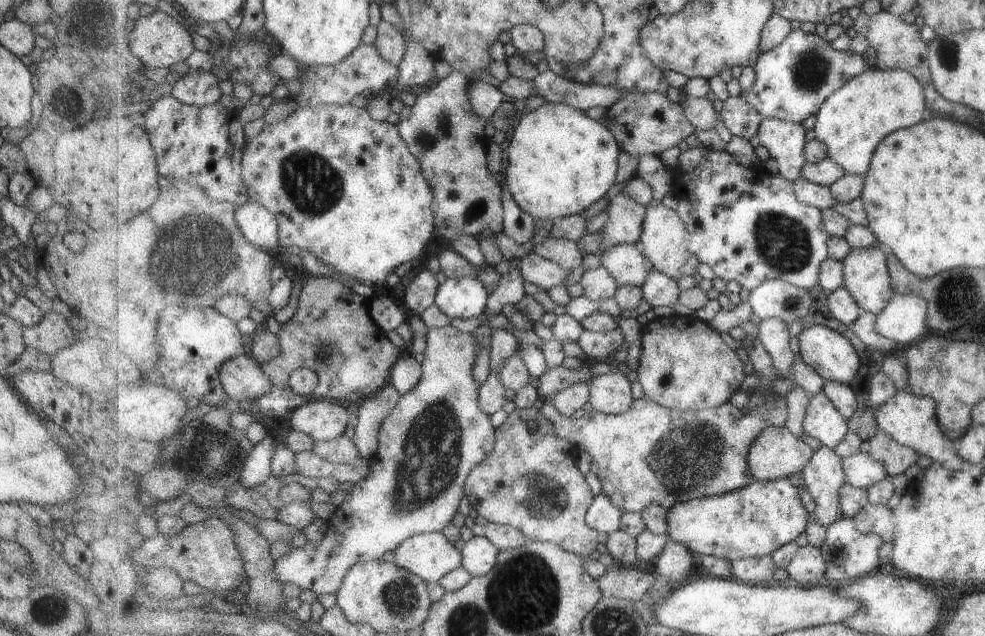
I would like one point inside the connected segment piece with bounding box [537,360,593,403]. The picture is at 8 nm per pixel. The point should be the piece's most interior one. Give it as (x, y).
(556, 379)

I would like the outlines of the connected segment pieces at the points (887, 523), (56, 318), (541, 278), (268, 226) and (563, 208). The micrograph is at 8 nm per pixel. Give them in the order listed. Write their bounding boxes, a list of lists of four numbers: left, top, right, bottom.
[[854,503,897,542],[22,310,73,357],[520,252,571,291],[236,203,280,251],[505,103,623,220]]

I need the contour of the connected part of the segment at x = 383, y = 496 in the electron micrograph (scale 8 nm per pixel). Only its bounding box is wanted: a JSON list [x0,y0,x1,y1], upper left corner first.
[274,325,497,595]

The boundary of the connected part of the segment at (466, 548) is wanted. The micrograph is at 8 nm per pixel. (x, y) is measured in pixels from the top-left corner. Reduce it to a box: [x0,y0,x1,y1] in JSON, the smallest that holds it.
[461,536,500,577]

